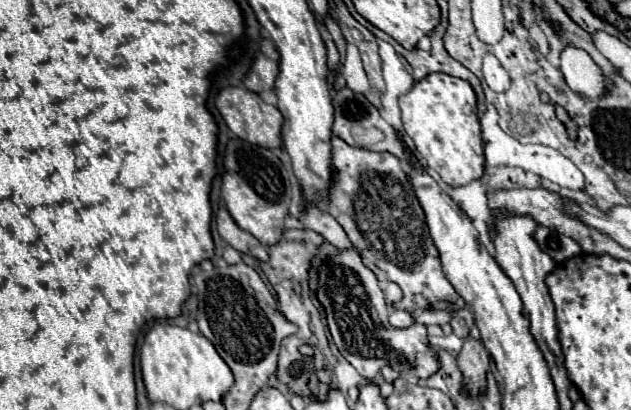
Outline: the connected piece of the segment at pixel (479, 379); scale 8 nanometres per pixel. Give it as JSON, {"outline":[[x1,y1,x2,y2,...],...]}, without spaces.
{"outline":[[465,337,463,349,457,357,457,365,463,371,465,383,471,391,483,391,485,373,489,369,489,355,481,343,481,339]]}

